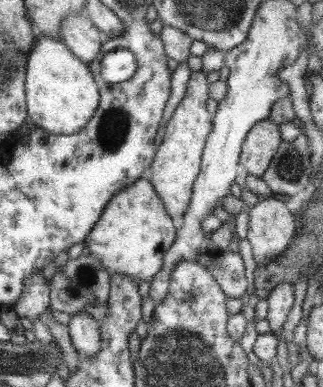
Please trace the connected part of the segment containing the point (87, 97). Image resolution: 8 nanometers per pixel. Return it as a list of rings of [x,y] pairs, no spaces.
[[[42,33],[37,34],[29,58],[26,103],[29,103],[31,125],[56,135],[72,135],[84,129],[101,99],[92,69],[82,63],[67,44]]]

